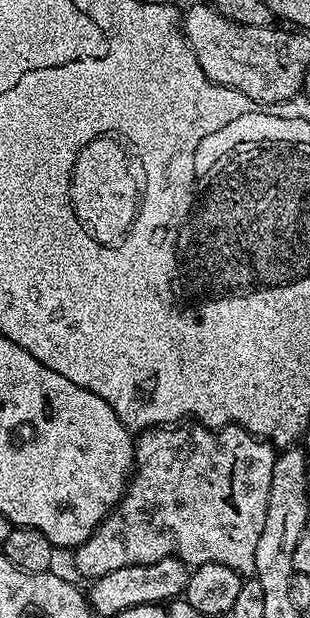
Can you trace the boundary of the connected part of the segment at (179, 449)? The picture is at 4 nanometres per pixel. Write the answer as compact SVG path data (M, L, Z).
M184 421L179 425L169 426L167 429L145 429L139 432L134 439L134 466L124 488L124 496L108 512L107 517L96 526L92 536L83 545L75 548L77 573L85 575L85 580L91 581L106 573L114 573L114 569L126 569L126 565L146 565L172 556L187 563L189 568L217 563L230 565L230 569L234 569L242 577L255 576L254 553L258 549L258 537L262 537L262 525L266 525L266 505L270 501L270 476L274 474L276 457L277 452L267 439L262 439L259 435L251 435L245 427L235 425L213 429L195 421Z

